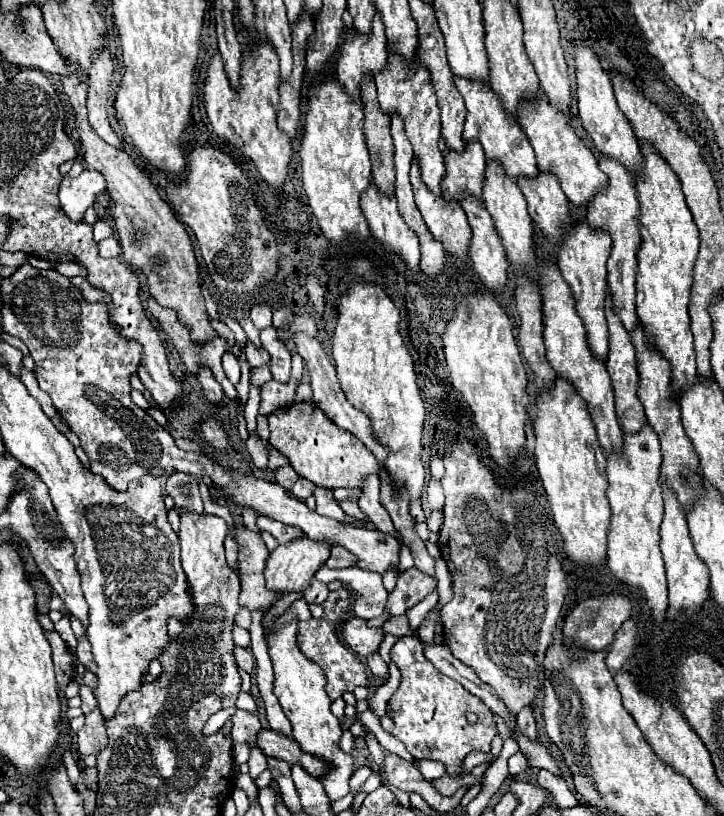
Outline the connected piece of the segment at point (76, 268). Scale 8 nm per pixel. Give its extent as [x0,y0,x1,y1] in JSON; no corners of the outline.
[56,262,87,278]

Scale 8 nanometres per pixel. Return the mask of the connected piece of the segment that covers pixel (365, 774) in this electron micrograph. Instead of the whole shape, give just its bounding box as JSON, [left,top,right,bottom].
[350,767,372,793]

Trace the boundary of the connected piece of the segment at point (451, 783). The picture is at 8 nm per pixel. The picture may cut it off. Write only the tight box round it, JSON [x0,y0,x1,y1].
[432,773,484,796]

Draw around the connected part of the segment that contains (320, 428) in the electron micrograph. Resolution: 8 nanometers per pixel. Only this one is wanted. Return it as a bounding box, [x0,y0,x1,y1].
[268,403,378,487]

